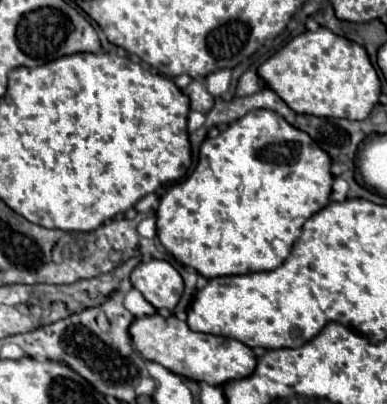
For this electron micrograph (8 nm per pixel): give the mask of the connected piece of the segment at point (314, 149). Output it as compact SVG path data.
M252 110L216 138L206 138L200 146L200 160L194 172L170 186L160 198L158 238L176 260L196 268L206 278L274 270L288 258L302 234L304 222L330 202L334 182L330 164L330 156L306 132L288 124L280 114Z

